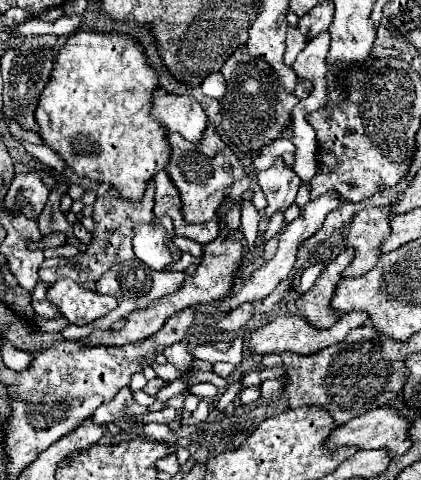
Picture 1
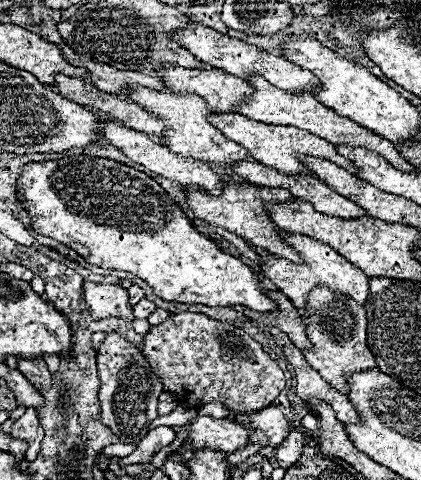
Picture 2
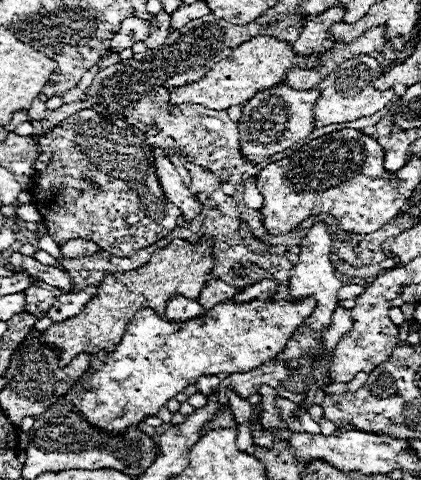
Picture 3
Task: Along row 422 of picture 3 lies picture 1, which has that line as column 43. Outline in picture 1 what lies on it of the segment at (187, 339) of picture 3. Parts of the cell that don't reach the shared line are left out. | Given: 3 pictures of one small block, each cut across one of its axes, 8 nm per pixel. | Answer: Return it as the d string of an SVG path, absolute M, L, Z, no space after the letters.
M76 32L60 50L52 76L40 96L40 104L36 108L40 136L44 138L46 146L62 156L68 166L74 166L78 174L96 182L108 182L120 192L122 198L138 202L146 190L148 180L168 166L172 152L168 142L168 128L164 128L164 124L150 114L152 98L158 88L158 78L154 68L148 64L144 46L132 40L132 36Z

